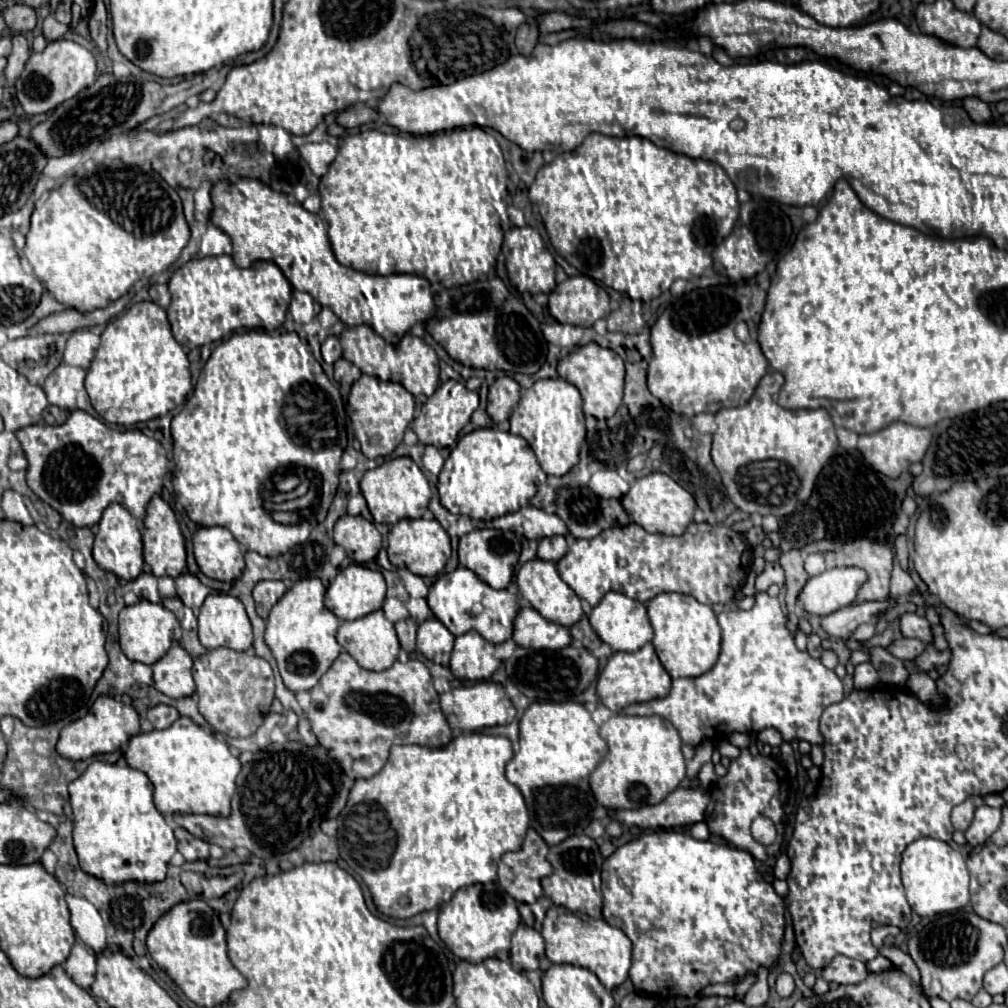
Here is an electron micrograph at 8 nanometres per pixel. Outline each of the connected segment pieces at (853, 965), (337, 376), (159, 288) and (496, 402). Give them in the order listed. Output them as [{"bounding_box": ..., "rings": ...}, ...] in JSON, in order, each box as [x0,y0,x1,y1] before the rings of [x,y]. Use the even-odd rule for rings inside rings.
[{"bounding_box":[822,956,866,984],"rings":[[[836,956],[828,966],[822,968],[822,978],[836,984],[860,984],[866,976],[866,964],[848,956]]]},{"bounding_box":[334,358,362,384],"rings":[[[340,358],[334,364],[334,380],[340,384],[354,384],[360,376],[362,376],[362,372],[352,362],[348,362],[344,358]]]},{"bounding_box":[148,284,170,308],"rings":[[[152,284],[148,292],[150,292],[152,302],[156,302],[162,308],[168,308],[168,304],[170,304],[170,292],[168,292],[166,284]]]},{"bounding_box":[488,376,520,424],"rings":[[[508,376],[496,378],[488,390],[488,416],[496,424],[508,420],[512,408],[518,404],[518,400],[520,400],[518,382]]]}]

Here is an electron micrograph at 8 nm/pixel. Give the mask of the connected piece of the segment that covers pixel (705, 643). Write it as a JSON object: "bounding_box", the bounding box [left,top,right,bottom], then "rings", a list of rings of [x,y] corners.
{"bounding_box":[648,594,720,678],"rings":[[[658,594],[648,602],[648,618],[654,630],[652,644],[672,678],[694,678],[708,672],[720,654],[720,626],[710,606],[686,594]]]}

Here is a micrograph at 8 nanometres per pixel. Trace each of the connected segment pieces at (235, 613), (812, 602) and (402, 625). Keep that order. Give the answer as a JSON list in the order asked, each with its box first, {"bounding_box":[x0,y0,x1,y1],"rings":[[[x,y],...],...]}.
[{"bounding_box":[198,594,252,650],"rings":[[[210,594],[198,614],[198,636],[206,650],[248,650],[252,626],[242,602],[230,594]]]},{"bounding_box":[800,566,868,616],"rings":[[[856,566],[826,570],[808,580],[800,592],[800,602],[808,612],[828,616],[838,608],[850,606],[864,586],[864,580],[868,580],[868,574]]]},{"bounding_box":[396,618,418,652],"rings":[[[406,618],[406,620],[396,622],[398,640],[400,640],[400,646],[406,652],[414,652],[416,650],[416,630],[418,630],[418,624],[412,618]]]}]

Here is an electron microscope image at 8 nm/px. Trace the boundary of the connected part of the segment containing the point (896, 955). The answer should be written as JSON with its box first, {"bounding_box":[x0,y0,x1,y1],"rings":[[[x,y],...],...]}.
{"bounding_box":[880,946,920,982],"rings":[[[882,946],[880,950],[880,956],[884,956],[884,958],[888,958],[898,970],[902,970],[904,974],[908,974],[910,978],[912,978],[912,982],[920,982],[920,974],[918,974],[918,968],[916,968],[916,964],[914,964],[914,960],[908,956],[908,954],[904,954],[902,950],[898,950],[896,946]]]}

